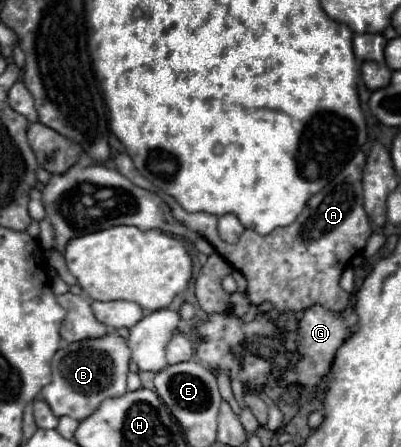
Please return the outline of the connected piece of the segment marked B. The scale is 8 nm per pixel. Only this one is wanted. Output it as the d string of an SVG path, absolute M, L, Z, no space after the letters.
M107 332L101 338L87 338L81 342L65 344L53 356L53 380L39 396L51 406L55 416L71 416L85 420L105 398L119 398L127 394L127 372L129 372L131 350L127 342L115 332Z

